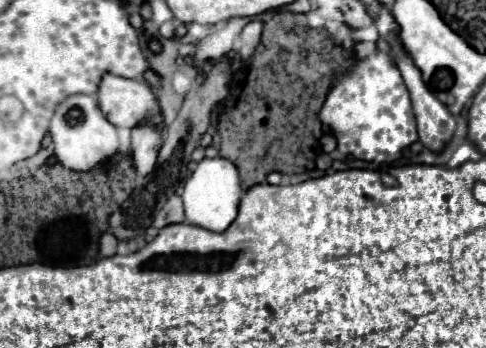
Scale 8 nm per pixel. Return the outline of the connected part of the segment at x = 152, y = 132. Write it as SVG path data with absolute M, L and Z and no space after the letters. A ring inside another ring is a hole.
M139 126L133 130L131 158L137 174L147 176L153 170L161 144L161 130L157 130L155 126Z

